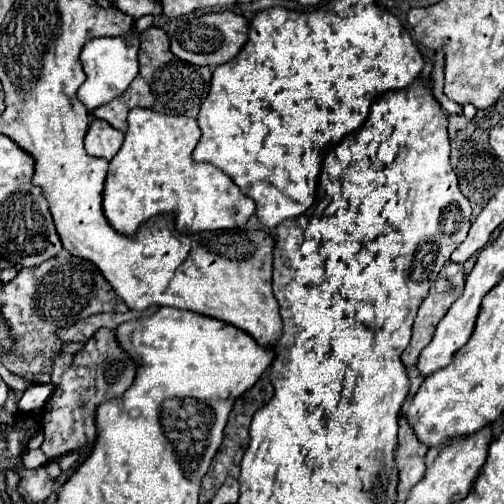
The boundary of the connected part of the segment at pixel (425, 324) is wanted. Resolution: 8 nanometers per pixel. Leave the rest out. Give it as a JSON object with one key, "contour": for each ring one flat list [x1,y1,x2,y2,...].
{"contour":[[449,262,437,276,437,280,431,284,429,296,419,306,415,324,413,324,413,338,411,344,405,348,401,360,409,368,417,362,421,350,431,342,437,324,447,314,449,306,463,294,465,286,465,274,463,264]]}

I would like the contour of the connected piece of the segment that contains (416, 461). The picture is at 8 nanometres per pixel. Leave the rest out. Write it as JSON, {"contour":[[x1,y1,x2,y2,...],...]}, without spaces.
{"contour":[[399,420,399,448,397,448,397,466,399,466,399,490,409,492,425,474,425,454,429,448,417,444,413,428]]}

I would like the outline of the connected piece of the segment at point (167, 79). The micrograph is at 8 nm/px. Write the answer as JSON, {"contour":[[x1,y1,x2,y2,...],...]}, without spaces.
{"contour":[[151,26,145,32,141,32,137,78,133,80,133,84,129,84,129,88,117,100,111,100,109,104,95,108,91,112,91,116,107,120,113,128,117,128,121,132,127,130,127,112,135,106,151,108,155,112,169,114,169,116,197,118,199,106,201,106,203,98,207,96,209,82,211,82,211,70,209,68,193,66,193,64,183,62,177,56,173,56,173,52,169,50,169,36,161,28]]}

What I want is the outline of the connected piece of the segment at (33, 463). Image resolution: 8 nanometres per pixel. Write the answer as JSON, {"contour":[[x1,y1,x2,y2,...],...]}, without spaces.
{"contour":[[25,450,25,454,23,454,23,464,25,464,25,468,39,468,39,466,43,466,45,462,47,462,47,456,41,454,39,450]]}

